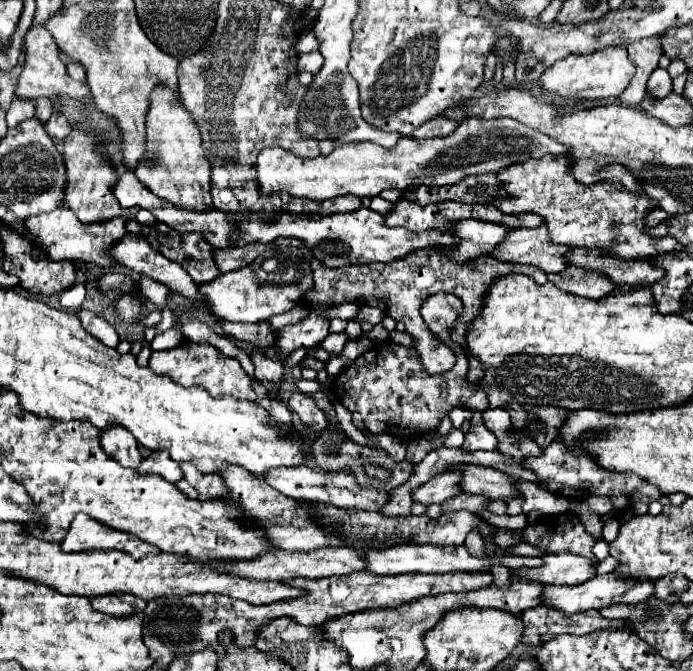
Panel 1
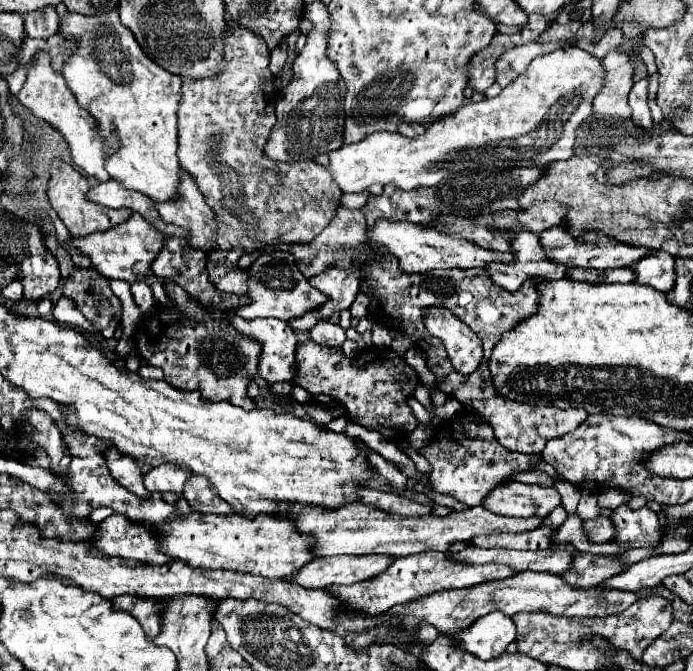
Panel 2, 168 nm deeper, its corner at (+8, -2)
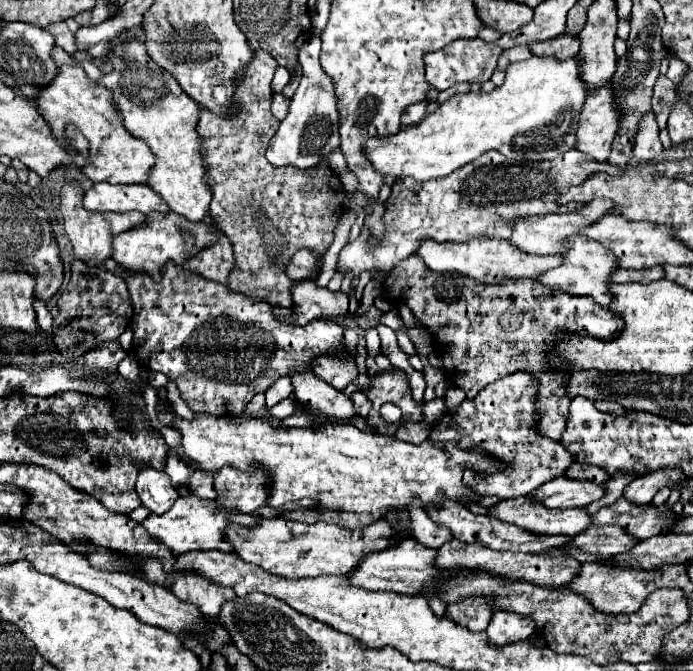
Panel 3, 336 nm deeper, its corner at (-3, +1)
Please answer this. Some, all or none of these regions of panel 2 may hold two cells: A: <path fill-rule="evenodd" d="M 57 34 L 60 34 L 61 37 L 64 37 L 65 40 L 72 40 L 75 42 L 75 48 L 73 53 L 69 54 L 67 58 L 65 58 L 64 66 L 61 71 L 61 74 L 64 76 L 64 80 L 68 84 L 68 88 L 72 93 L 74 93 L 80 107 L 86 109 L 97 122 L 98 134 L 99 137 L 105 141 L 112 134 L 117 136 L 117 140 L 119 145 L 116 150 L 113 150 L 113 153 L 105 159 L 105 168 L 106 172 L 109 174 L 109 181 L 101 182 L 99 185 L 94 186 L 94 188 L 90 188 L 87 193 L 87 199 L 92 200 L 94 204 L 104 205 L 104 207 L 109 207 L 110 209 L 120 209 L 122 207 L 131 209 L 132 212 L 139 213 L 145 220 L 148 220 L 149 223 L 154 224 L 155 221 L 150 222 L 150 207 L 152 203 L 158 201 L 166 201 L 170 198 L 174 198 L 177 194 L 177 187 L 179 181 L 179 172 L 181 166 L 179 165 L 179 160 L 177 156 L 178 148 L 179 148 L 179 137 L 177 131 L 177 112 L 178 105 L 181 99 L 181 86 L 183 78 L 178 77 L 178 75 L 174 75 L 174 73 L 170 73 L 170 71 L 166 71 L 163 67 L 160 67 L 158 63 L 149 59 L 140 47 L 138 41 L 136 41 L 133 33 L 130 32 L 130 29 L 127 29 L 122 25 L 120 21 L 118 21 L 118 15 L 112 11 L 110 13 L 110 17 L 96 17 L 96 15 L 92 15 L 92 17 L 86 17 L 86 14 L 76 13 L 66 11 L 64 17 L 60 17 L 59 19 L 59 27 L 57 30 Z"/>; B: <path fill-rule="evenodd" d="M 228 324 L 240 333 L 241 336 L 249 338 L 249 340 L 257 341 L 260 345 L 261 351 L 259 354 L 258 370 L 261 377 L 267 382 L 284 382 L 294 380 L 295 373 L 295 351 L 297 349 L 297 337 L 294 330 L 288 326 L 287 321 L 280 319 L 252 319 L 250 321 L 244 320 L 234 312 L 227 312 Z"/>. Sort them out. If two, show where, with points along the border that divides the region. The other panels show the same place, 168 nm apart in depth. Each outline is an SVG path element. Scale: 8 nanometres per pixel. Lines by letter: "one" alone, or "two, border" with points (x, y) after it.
A: two, border (111, 177), (126, 189), (135, 189), (142, 192), (152, 202)
B: one

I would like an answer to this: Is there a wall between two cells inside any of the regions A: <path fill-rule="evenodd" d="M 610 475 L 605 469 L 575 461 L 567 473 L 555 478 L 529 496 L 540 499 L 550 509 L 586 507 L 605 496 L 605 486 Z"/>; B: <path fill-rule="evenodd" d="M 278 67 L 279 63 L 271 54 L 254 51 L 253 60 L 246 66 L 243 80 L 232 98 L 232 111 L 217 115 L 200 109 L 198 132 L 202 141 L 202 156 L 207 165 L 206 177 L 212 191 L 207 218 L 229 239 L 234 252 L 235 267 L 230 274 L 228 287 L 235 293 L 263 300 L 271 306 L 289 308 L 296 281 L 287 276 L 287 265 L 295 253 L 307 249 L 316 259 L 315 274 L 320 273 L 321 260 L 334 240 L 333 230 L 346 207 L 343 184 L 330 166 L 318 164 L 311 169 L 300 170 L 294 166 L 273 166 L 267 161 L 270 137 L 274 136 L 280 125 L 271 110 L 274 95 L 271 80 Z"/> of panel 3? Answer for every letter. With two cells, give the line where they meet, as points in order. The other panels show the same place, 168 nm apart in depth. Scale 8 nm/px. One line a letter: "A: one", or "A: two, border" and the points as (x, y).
A: two, border (564, 475), (575, 479), (591, 479), (603, 484)
B: one

